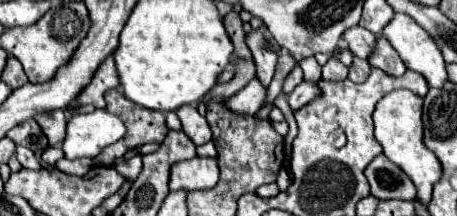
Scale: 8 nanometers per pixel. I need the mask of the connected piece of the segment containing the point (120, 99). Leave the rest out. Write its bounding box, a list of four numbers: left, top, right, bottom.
[95,89,169,167]

